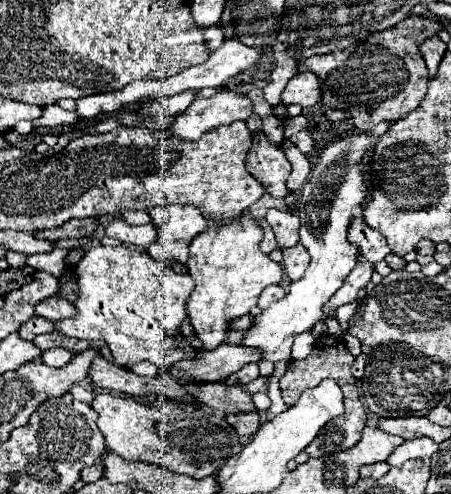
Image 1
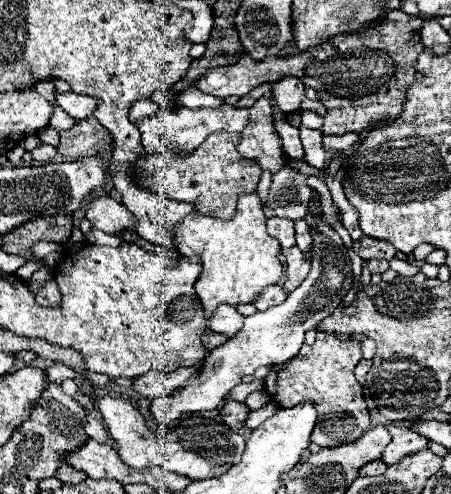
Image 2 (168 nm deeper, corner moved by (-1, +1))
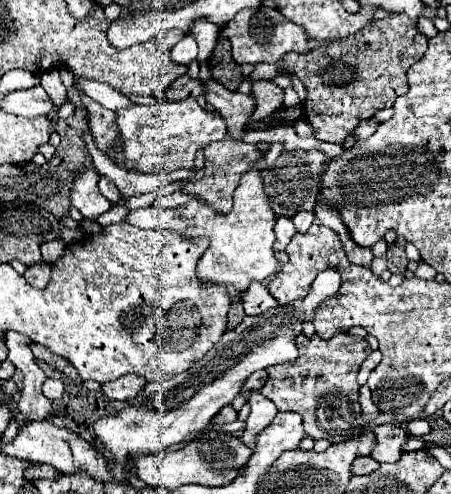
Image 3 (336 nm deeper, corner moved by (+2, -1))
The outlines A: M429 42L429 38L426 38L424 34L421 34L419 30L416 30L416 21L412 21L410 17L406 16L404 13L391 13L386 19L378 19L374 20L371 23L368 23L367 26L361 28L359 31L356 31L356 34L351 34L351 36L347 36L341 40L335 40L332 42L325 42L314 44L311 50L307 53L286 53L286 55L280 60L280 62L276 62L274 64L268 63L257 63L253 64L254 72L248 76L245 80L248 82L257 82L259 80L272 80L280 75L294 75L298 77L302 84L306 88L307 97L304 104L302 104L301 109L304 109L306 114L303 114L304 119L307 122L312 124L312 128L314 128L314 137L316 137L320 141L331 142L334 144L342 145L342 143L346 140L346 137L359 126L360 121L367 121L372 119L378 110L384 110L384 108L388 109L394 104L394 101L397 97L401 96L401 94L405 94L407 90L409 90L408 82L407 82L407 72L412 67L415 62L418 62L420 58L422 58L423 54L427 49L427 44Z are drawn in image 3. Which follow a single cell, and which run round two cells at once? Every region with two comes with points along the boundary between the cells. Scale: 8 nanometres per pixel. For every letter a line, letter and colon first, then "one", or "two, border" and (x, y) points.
A: one

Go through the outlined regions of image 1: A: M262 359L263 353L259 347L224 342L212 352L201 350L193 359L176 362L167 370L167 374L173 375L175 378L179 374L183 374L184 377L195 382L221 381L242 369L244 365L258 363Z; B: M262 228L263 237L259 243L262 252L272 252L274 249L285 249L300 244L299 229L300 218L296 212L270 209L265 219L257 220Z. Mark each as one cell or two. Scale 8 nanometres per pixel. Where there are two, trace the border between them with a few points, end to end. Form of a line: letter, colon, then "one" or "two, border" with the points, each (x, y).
A: one
B: two, border (265, 219), (274, 235), (274, 242), (277, 248)

